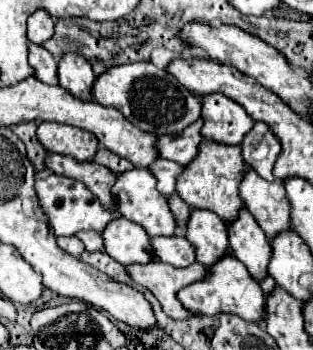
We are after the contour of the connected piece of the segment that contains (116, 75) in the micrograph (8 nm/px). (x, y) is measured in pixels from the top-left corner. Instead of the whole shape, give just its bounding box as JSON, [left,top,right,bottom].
[93,63,202,135]

